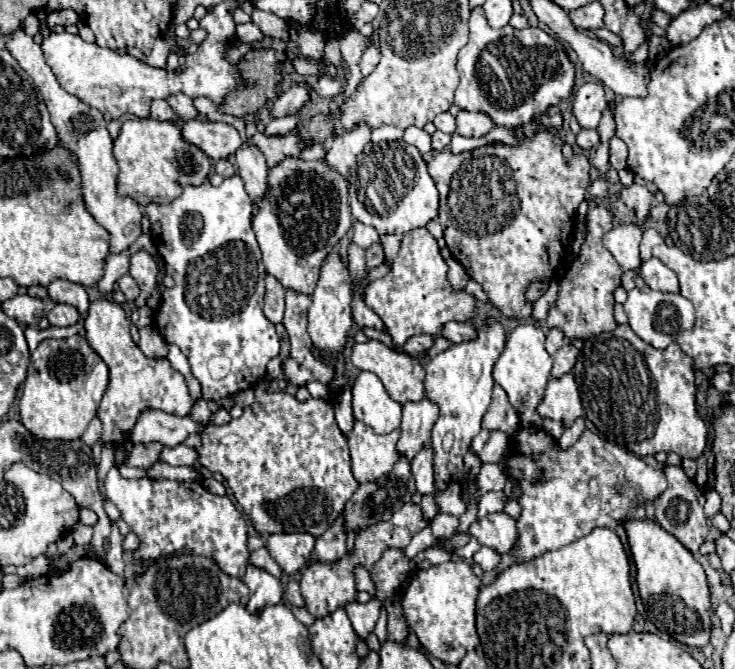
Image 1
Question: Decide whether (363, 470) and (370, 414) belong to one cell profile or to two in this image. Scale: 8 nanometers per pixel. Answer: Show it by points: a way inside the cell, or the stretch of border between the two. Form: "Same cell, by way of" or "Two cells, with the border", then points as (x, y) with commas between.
Two cells, with the border (355, 421), (365, 423), (379, 434), (391, 433), (394, 429), (399, 428)

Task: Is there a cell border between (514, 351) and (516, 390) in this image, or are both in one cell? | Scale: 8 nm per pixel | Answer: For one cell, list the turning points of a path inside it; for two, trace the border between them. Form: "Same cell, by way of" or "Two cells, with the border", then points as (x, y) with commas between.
Same cell, by way of (517, 369)

